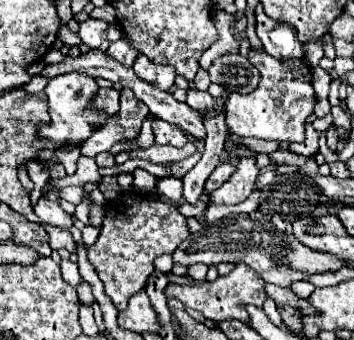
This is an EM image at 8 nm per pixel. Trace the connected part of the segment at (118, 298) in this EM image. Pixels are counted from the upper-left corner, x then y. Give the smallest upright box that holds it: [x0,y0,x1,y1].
[89,193,187,309]

